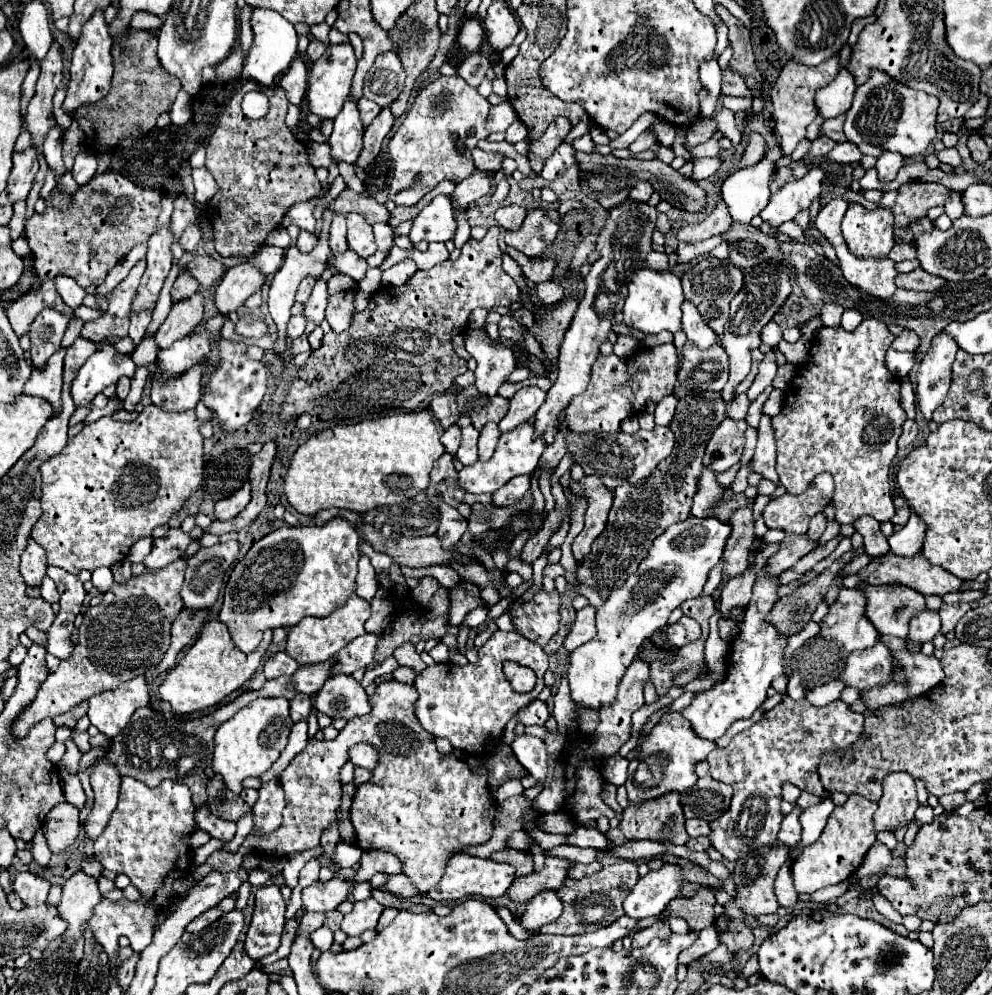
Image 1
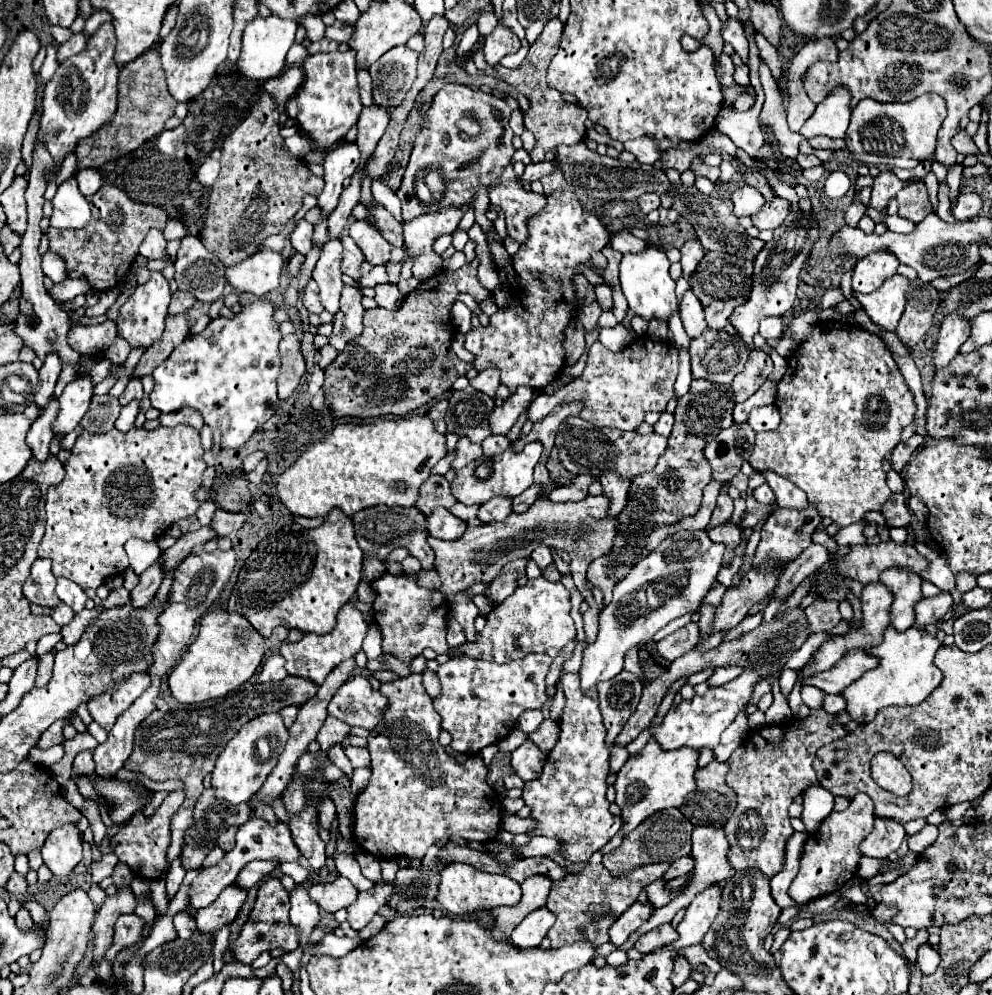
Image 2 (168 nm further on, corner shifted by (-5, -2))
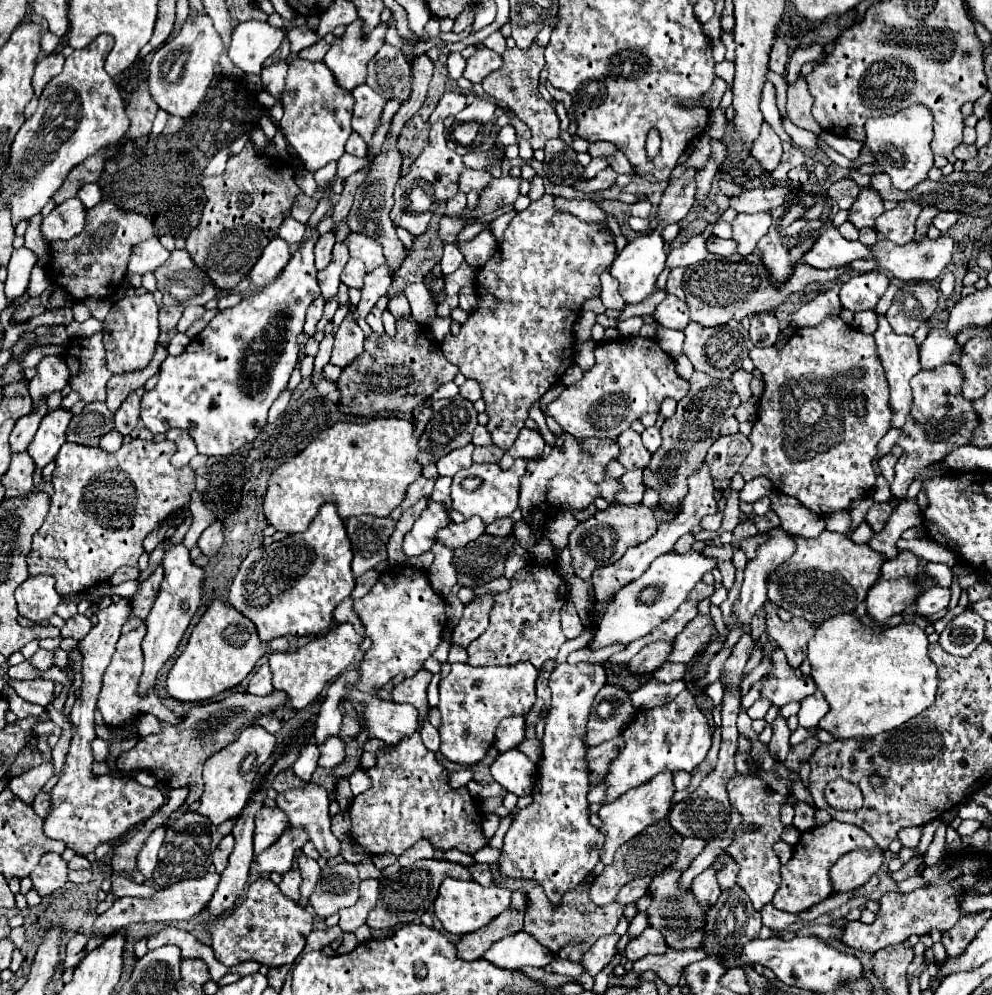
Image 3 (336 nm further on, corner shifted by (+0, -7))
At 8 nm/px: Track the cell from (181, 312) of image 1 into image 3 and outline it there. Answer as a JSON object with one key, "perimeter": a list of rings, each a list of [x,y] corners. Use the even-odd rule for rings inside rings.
{"perimeter":[[[160,345],[154,353],[154,359],[150,361],[150,365],[142,371],[134,371],[132,375],[112,375],[108,379],[108,385],[106,385],[106,391],[108,391],[108,397],[106,397],[106,407],[114,413],[122,403],[124,399],[138,387],[142,387],[152,375],[158,373],[162,361],[166,359],[166,349]]]}

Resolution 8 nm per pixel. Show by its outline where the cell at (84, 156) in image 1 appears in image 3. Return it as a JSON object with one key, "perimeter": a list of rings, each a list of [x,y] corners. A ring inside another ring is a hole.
{"perimeter":[[[88,183],[88,185],[84,185],[84,187],[80,189],[80,193],[78,193],[78,199],[84,203],[86,209],[92,209],[92,207],[98,205],[100,199],[102,199],[100,187],[98,187],[96,183]]]}

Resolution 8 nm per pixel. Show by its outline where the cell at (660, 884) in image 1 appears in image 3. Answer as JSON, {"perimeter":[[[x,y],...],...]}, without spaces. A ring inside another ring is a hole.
{"perimeter":[[[604,935],[602,939],[598,939],[580,959],[580,965],[584,967],[584,971],[592,977],[596,977],[608,963],[610,959],[616,955],[616,943],[618,943],[620,935]]]}

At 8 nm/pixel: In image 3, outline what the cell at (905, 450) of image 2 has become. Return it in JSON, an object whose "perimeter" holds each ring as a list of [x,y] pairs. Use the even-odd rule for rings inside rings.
{"perimeter":[[[892,447],[890,453],[886,453],[886,455],[880,459],[880,469],[882,469],[882,475],[886,477],[888,483],[894,481],[894,463],[896,463],[898,455],[902,455],[902,451],[898,451],[898,447]]]}

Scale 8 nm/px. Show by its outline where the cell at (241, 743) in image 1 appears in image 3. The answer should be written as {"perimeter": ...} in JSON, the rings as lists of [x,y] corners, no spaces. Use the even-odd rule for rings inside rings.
{"perimeter":[[[258,725],[246,727],[238,741],[234,741],[230,747],[224,747],[222,751],[214,753],[212,757],[206,759],[204,769],[202,769],[202,779],[204,779],[204,791],[200,795],[200,807],[196,809],[200,815],[208,817],[212,825],[222,825],[226,819],[236,817],[242,807],[248,803],[250,789],[252,789],[252,779],[258,771],[258,767],[272,755],[276,747],[276,737],[266,733],[266,729]]]}

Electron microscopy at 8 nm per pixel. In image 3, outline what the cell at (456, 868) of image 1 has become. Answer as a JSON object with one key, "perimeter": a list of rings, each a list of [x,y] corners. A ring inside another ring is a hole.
{"perimeter":[[[446,877],[438,889],[438,897],[434,901],[434,913],[440,919],[442,927],[452,935],[466,935],[472,931],[482,929],[494,917],[510,907],[512,891],[500,887],[482,887],[474,881],[458,881]]]}

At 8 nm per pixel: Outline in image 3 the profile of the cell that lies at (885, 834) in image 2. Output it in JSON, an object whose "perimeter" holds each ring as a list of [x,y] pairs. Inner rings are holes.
{"perimeter":[[[852,851],[838,859],[830,869],[832,893],[852,893],[868,883],[868,879],[880,869],[884,853],[880,851]]]}

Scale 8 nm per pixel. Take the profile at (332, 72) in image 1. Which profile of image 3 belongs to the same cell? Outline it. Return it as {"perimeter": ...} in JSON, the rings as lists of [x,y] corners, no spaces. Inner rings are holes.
{"perimeter":[[[292,59],[284,93],[282,93],[284,117],[280,119],[280,129],[288,141],[288,145],[296,151],[302,165],[316,173],[330,161],[338,161],[344,155],[344,143],[352,133],[350,115],[354,107],[354,97],[350,91],[342,91],[334,83],[330,71],[326,71],[324,63]]]}

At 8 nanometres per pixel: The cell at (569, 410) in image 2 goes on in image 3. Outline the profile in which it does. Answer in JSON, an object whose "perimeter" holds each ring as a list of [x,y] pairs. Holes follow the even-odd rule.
{"perimeter":[[[522,429],[520,433],[518,433],[518,439],[514,441],[514,445],[504,453],[504,457],[500,459],[500,463],[498,463],[498,467],[502,467],[502,469],[508,469],[510,465],[512,465],[512,461],[516,461],[516,457],[524,457],[524,459],[528,459],[528,457],[538,457],[538,455],[542,455],[542,451],[544,451],[544,439],[542,439],[542,435],[538,433],[538,431],[532,431],[532,429]]]}

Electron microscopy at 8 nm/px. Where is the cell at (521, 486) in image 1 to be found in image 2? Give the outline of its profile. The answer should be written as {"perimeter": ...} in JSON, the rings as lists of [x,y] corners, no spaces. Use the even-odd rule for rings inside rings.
{"perimeter":[[[495,496],[495,498],[491,498],[489,502],[485,502],[479,508],[477,518],[483,524],[487,524],[487,522],[501,522],[501,520],[505,520],[511,514],[511,510],[513,510],[513,504],[511,502],[513,500],[507,498],[507,496]]]}

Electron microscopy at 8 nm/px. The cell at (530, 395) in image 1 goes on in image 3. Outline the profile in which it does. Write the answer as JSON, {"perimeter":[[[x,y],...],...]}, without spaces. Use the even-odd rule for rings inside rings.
{"perimeter":[[[628,337],[628,343],[598,343],[594,357],[596,365],[584,373],[582,381],[566,387],[562,395],[550,403],[552,417],[566,433],[578,439],[616,439],[632,425],[632,421],[640,419],[644,413],[658,413],[666,397],[680,401],[690,389],[690,383],[676,373],[674,359],[660,349],[656,339]]]}

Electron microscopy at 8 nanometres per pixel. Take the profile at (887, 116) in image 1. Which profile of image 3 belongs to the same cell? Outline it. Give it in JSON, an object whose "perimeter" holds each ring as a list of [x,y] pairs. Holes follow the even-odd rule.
{"perimeter":[[[908,107],[890,117],[868,119],[866,121],[866,141],[864,145],[872,151],[876,161],[884,167],[884,173],[890,175],[894,187],[900,191],[910,191],[920,181],[928,179],[930,167],[934,167],[934,153],[930,151],[932,141],[932,115],[926,107]]]}

